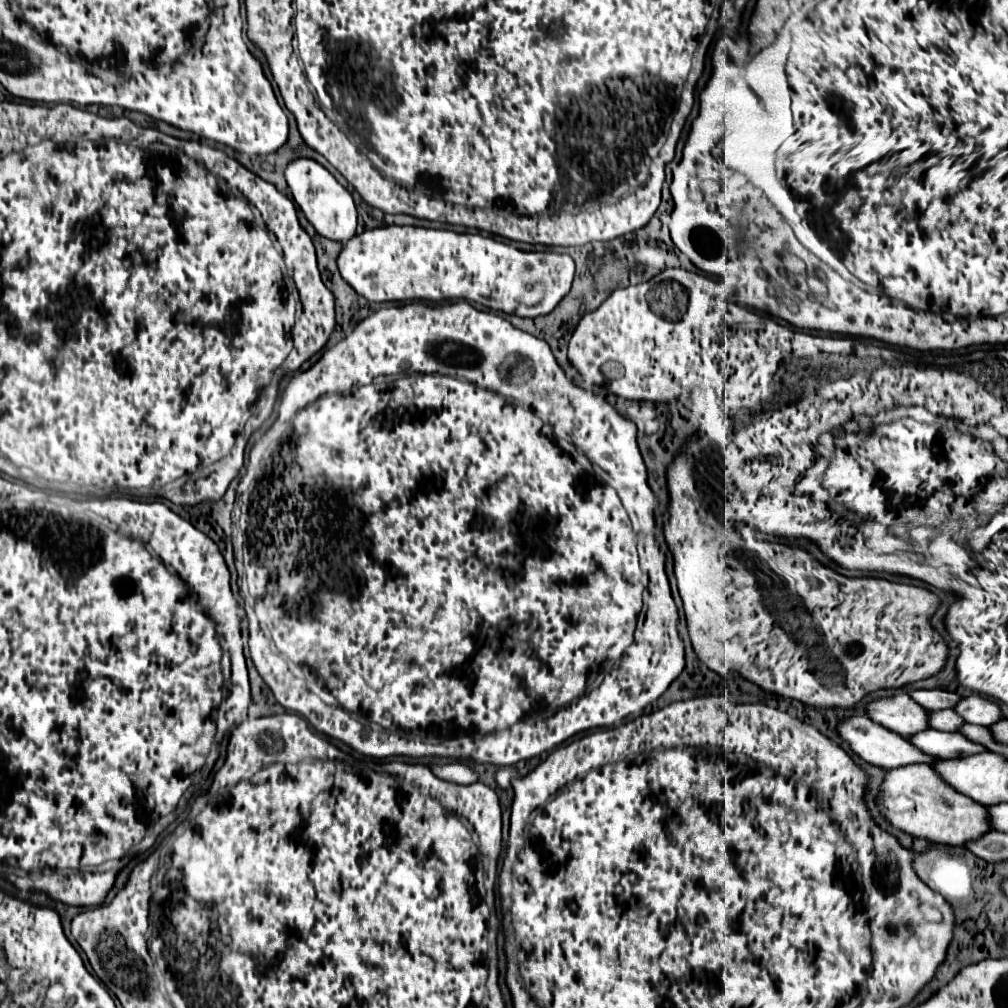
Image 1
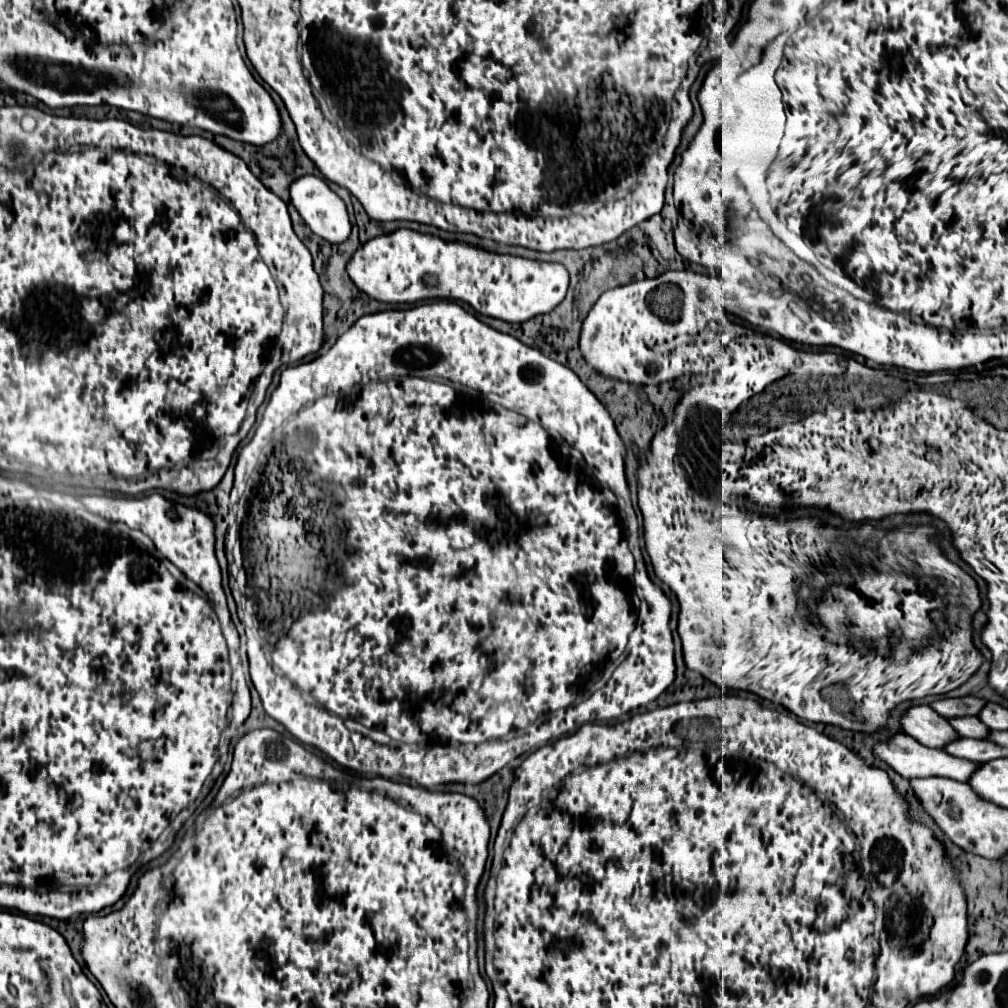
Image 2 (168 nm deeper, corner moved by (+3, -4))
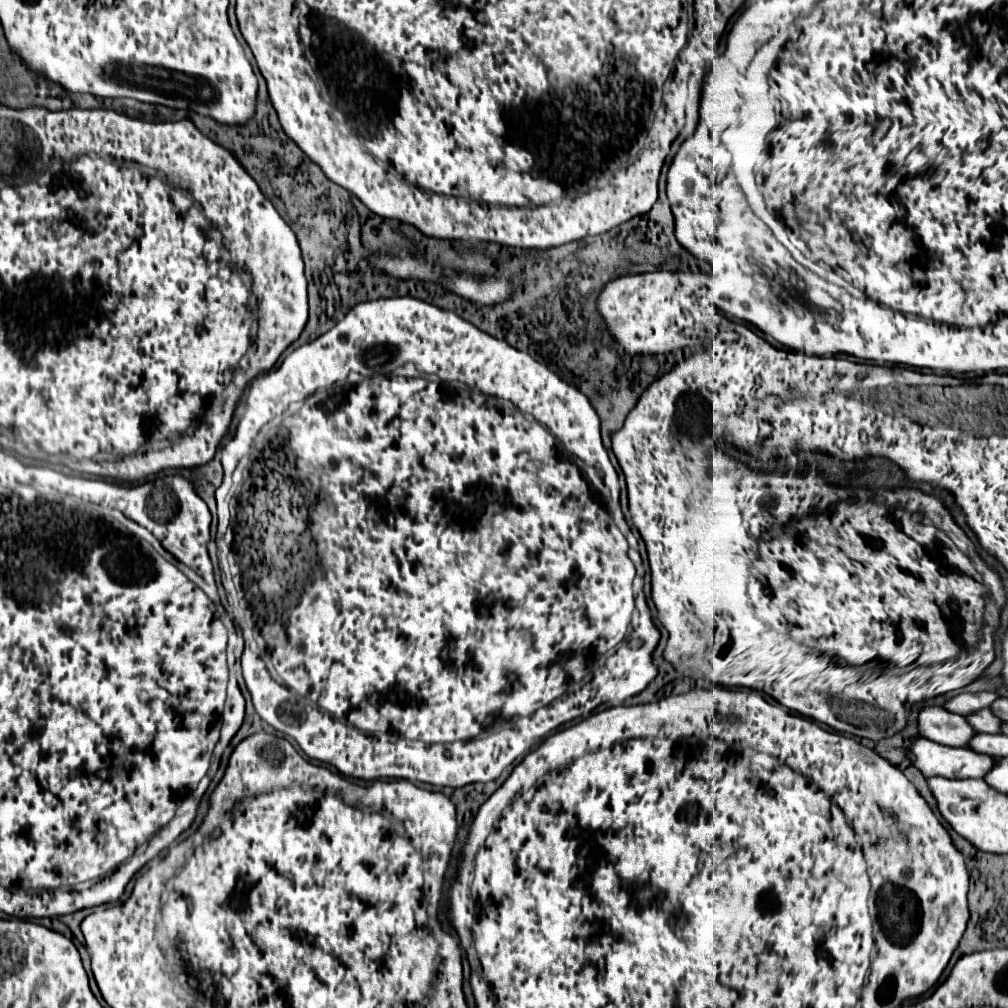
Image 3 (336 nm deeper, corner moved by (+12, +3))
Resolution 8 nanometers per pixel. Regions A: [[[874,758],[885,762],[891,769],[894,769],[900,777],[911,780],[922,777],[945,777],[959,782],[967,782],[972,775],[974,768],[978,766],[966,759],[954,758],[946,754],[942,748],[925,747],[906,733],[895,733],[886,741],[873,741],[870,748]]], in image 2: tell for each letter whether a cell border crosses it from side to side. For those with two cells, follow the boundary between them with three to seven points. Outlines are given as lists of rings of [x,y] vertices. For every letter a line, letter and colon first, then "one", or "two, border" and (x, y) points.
A: one

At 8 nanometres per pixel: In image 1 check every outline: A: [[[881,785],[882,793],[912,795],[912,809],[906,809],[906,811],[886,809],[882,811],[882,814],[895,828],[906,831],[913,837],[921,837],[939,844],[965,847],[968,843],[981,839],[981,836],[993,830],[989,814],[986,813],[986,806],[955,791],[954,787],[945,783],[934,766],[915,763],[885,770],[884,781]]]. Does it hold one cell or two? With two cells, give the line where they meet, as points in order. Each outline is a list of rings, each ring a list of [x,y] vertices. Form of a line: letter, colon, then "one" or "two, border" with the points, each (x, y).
A: one

